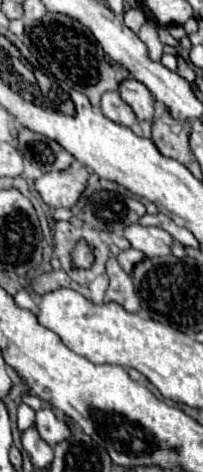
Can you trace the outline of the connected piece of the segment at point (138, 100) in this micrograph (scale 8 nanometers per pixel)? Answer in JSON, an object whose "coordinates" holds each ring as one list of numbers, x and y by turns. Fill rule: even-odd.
{"coordinates":[[127,78,121,86,119,86,119,94,121,98,133,108,133,112,137,114,137,118,141,122,153,122,155,110,153,110,153,96,151,92,137,80]]}

